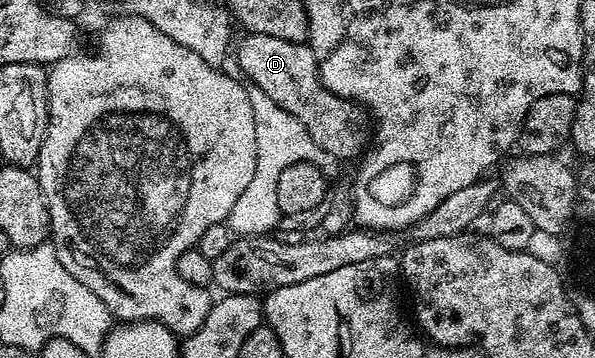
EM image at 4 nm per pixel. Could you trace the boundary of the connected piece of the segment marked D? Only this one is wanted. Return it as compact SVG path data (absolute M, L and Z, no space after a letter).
M251 33L243 36L240 48L235 48L236 59L244 70L243 78L248 83L258 85L270 101L282 105L286 113L298 117L304 127L314 137L314 141L324 151L325 156L336 159L359 160L365 154L364 123L360 119L352 120L353 104L338 97L326 89L320 79L320 70L312 48L307 43L282 41L282 37L266 37Z

